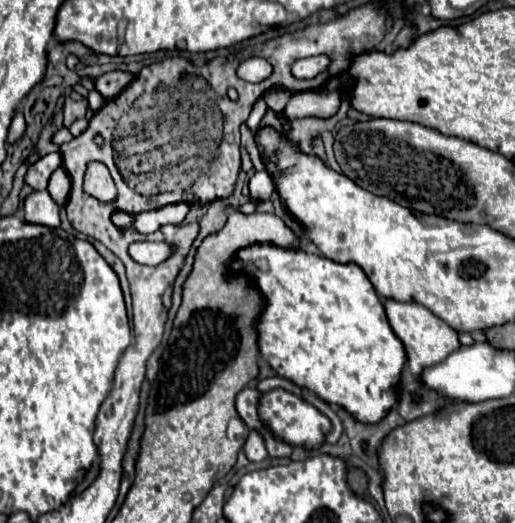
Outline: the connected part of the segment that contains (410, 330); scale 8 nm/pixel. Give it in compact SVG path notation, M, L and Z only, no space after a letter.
M385 300L383 308L385 308L387 320L391 324L391 330L395 332L395 336L405 346L407 368L409 368L409 372L415 378L419 378L419 374L421 374L423 368L443 362L453 350L457 350L461 346L459 340L457 340L457 332L453 328L449 328L449 324L445 324L433 312L429 312L425 306L407 304L407 302L403 304L403 302L397 302L397 300Z

